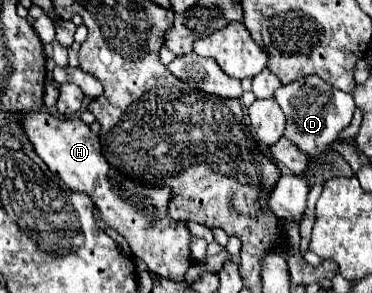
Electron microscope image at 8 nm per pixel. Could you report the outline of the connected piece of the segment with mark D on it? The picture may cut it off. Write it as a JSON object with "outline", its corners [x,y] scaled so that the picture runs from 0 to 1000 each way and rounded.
{"outline":[[[817,263],[780,290],[758,290],[747,311],[737,311],[737,331],[769,392],[763,468],[828,522],[839,536],[839,563],[871,529],[876,502],[903,481],[909,454],[941,427],[957,372],[946,324],[898,304],[860,263]]]}

